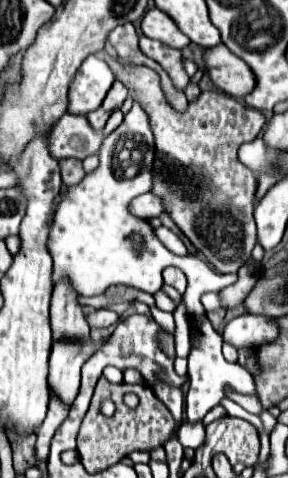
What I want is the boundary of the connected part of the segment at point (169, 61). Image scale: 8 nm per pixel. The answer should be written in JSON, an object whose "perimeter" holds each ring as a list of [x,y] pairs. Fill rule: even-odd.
{"perimeter":[[[145,35],[139,37],[139,47],[141,47],[141,51],[143,51],[147,57],[151,57],[153,61],[157,61],[157,63],[167,71],[167,75],[171,77],[175,89],[185,91],[185,87],[187,87],[187,83],[189,83],[189,75],[185,73],[185,69],[183,69],[183,65],[181,65],[181,57],[183,57],[181,51],[177,51],[177,49],[173,49],[173,47],[167,47],[167,45],[159,43],[159,41],[147,39]]]}

